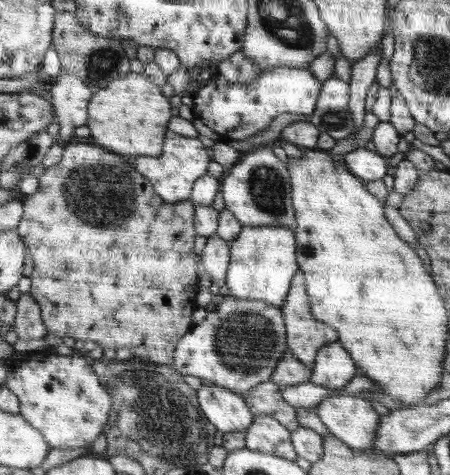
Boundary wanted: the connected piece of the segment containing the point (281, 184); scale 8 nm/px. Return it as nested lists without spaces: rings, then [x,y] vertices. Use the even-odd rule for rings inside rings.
[[[269,146],[248,151],[227,169],[222,187],[220,193],[223,194],[226,209],[233,212],[244,226],[288,227],[295,231],[297,218],[293,207],[289,167],[278,159]]]

